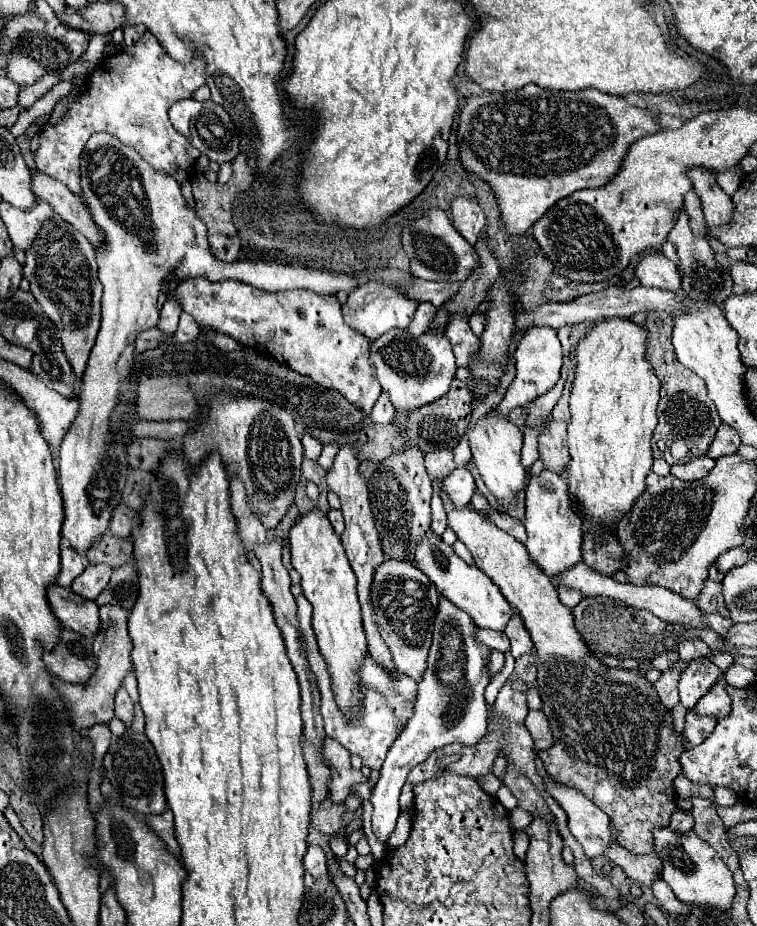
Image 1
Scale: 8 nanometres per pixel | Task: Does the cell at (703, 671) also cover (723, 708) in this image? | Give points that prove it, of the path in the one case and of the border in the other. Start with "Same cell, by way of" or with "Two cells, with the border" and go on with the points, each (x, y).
Two cells, with the border (693, 709), (699, 703), (699, 700), (713, 687), (713, 684), (715, 684), (717, 678), (722, 673)

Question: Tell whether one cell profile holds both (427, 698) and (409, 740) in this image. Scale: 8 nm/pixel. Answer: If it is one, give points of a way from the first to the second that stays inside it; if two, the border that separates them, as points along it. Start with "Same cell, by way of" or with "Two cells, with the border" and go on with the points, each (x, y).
Same cell, by way of (419, 719)

